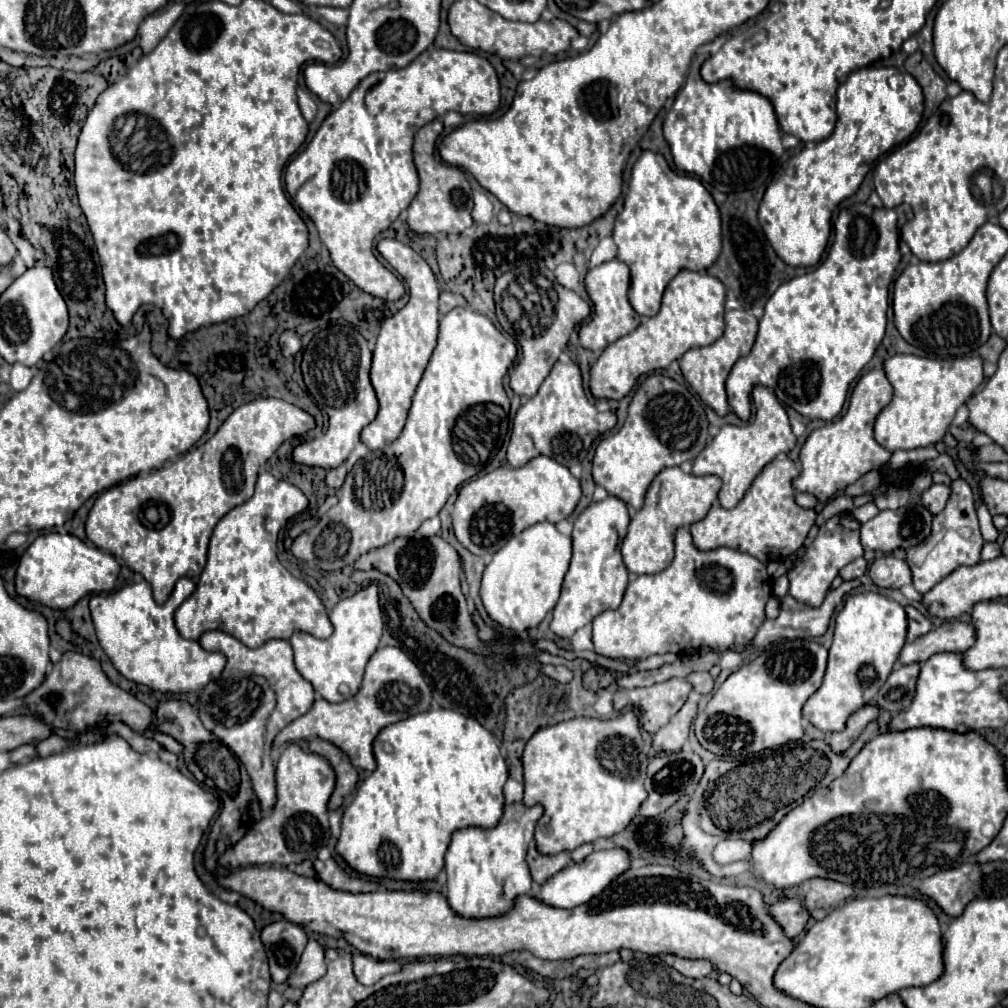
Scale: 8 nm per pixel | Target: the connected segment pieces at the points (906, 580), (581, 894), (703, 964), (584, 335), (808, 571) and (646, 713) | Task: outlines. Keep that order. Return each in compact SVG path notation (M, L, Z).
M878 554L868 572L872 582L880 588L902 588L912 584L912 572L908 564L890 554Z
M624 848L594 850L582 862L574 862L574 864L562 868L560 872L556 872L554 876L550 876L546 882L542 882L538 892L534 894L534 898L548 906L556 906L556 908L576 908L580 904L586 904L592 896L598 896L628 866L630 866L630 860L628 860L628 852L624 852Z
M666 954L664 962L688 978L704 978L714 970L714 966L708 960L688 960L688 958L680 958L674 954Z
M610 260L610 262L604 262L604 264L588 270L586 290L594 304L594 314L592 314L590 322L582 324L578 330L578 340L584 348L602 352L608 344L612 344L612 340L616 340L616 336L626 336L628 332L632 332L632 328L636 328L636 324L640 324L640 318L634 312L634 308L630 306L628 296L626 296L628 286L630 286L630 270L620 260Z
M838 514L830 518L826 524L820 526L818 536L802 556L802 560L788 572L790 578L790 596L794 596L798 602L808 606L820 606L826 592L830 590L832 580L838 576L840 568L844 568L848 562L862 556L862 544L860 544L860 522L854 520L848 514Z
M687 676L668 678L662 682L654 682L650 686L636 686L636 688L648 687L640 688L642 728L646 732L654 734L656 730L660 730L684 706L684 702L692 690L692 684L686 679Z

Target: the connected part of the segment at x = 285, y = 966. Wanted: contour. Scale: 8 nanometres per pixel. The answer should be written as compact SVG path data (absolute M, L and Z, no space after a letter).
M280 920L268 924L262 930L260 938L266 948L272 980L276 984L284 984L292 968L296 968L296 964L300 962L300 954L308 942L306 932L294 922Z

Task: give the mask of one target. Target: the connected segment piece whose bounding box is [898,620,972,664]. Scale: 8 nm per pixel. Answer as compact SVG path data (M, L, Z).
M950 620L944 622L940 628L930 630L928 634L916 638L914 642L904 644L898 662L900 664L922 664L930 656L938 652L954 652L962 654L972 646L972 626L966 622Z

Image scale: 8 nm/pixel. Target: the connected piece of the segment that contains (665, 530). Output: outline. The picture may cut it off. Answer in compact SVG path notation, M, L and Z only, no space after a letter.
M678 466L662 468L650 482L644 506L632 516L626 538L620 544L622 560L628 572L634 574L656 574L662 572L674 556L674 532L680 526L690 526L702 520L720 492L718 476L694 476L682 472Z

